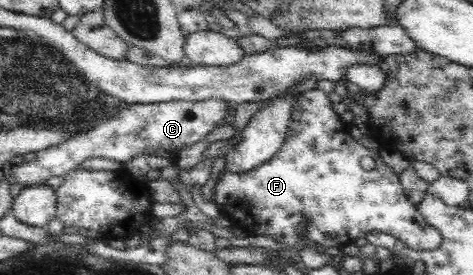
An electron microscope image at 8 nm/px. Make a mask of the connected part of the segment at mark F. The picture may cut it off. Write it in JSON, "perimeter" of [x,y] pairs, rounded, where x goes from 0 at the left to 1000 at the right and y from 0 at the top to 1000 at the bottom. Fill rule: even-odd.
{"perimeter":[[[668,324],[643,335],[626,356],[619,385],[617,451],[607,498],[575,575],[522,622],[474,615],[467,625],[457,669],[452,742],[469,785],[505,811],[514,847],[571,862],[613,902],[643,905],[626,851],[630,818],[647,818],[653,873],[672,880],[679,895],[717,905],[795,840],[827,851],[879,913],[918,909],[930,895],[930,847],[896,804],[884,753],[854,702],[844,636],[801,571],[799,549],[778,542],[761,520],[746,455],[723,444],[719,415],[706,407],[702,367],[685,331]],[[770,567],[793,578],[789,615],[774,618],[761,600],[761,578]]]}

